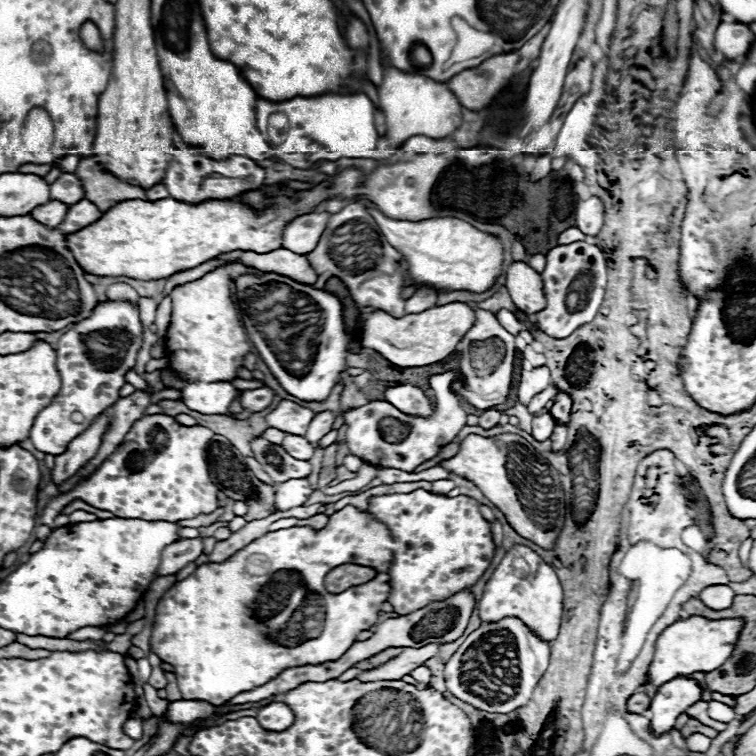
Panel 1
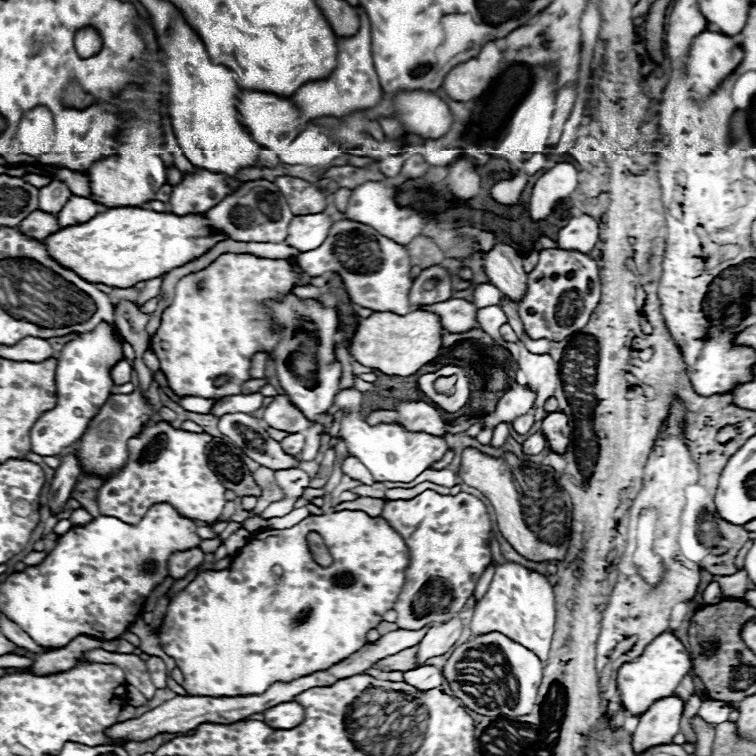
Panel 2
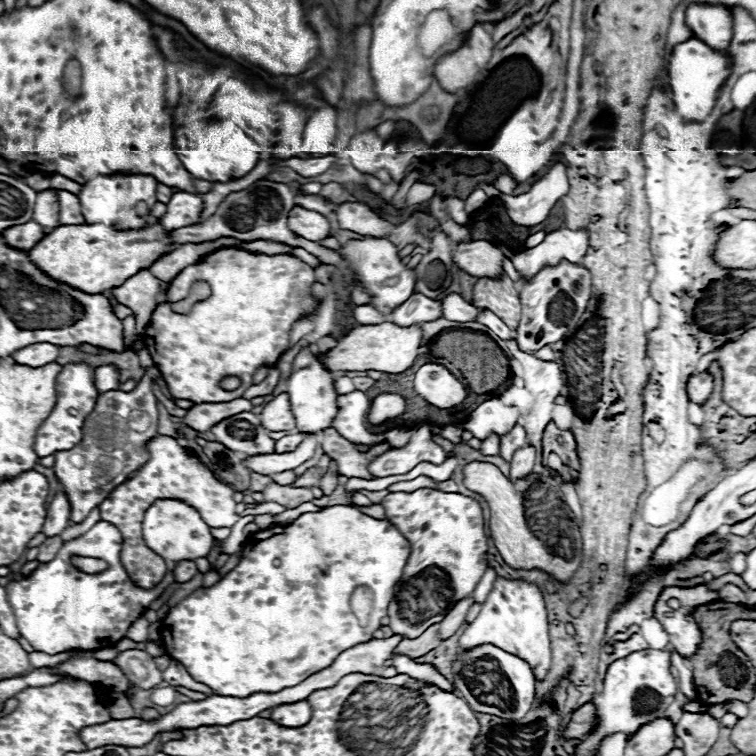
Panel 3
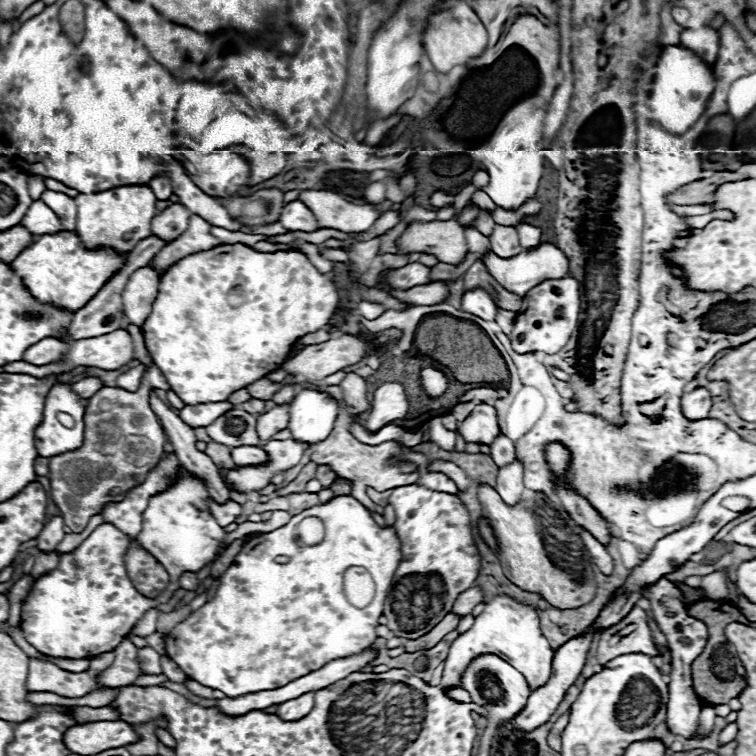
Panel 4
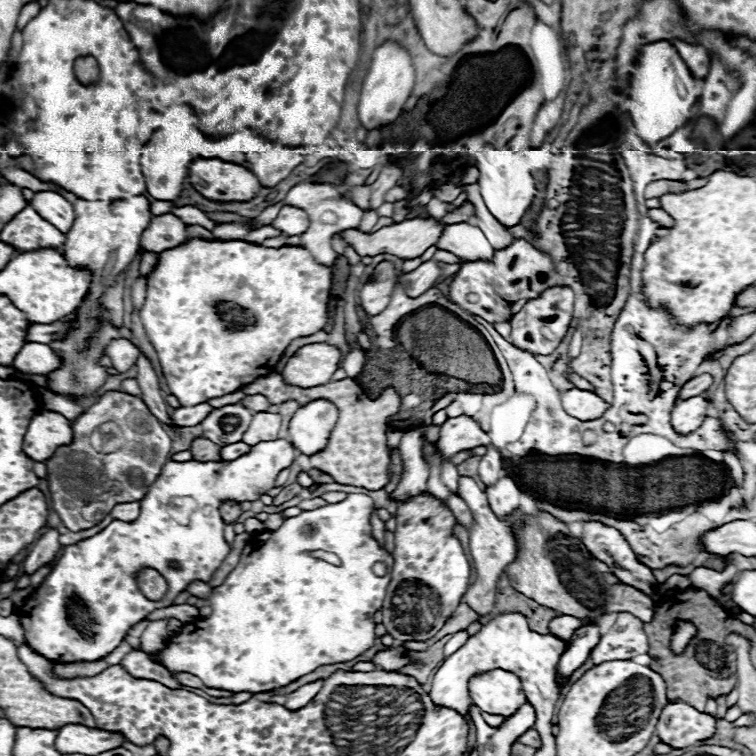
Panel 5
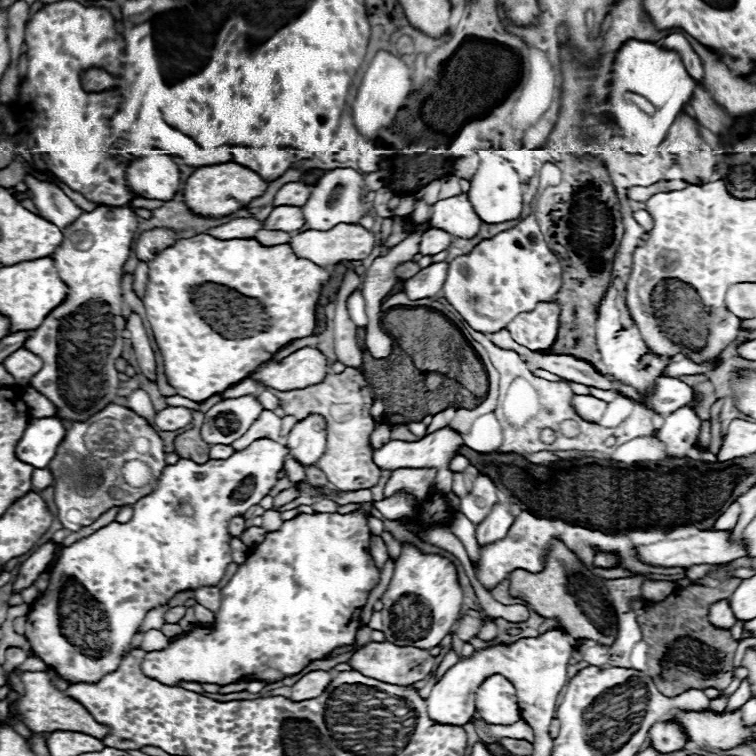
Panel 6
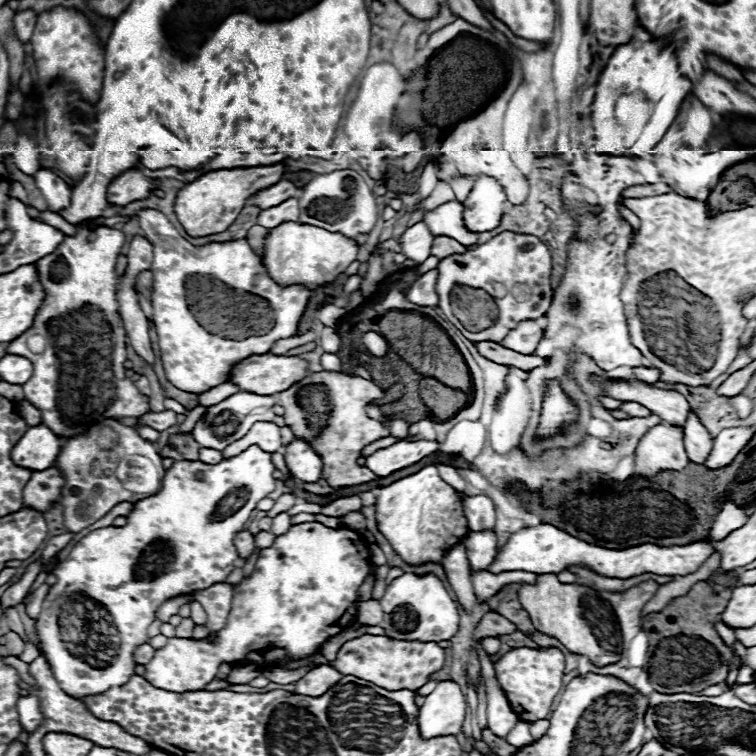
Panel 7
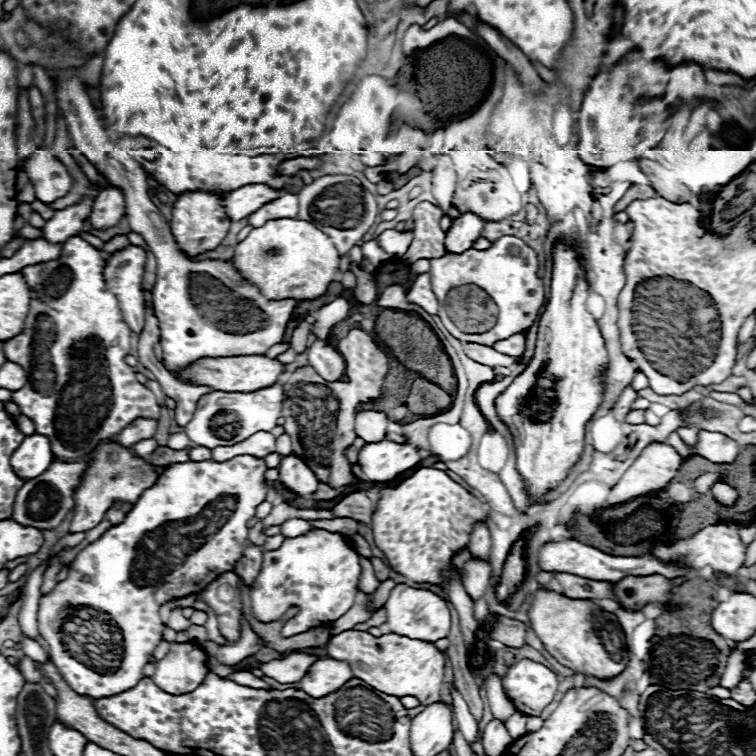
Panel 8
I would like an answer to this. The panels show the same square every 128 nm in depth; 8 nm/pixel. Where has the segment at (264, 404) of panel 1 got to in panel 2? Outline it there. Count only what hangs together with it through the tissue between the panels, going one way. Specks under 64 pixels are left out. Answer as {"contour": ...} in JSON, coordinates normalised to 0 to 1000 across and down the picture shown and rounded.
{"contour":[[[344,519],[336,521],[310,521],[310,524],[299,524],[294,529],[288,529],[280,540],[278,548],[283,550],[294,550],[299,545],[323,545],[323,548],[333,548],[341,540],[347,540],[347,529],[349,524]]]}

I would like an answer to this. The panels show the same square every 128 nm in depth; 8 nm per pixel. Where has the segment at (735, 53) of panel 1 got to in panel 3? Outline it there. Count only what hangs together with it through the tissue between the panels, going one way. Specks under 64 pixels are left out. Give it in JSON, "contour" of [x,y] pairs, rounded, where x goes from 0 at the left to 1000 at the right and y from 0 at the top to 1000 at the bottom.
{"contour":[[[913,50],[897,58],[886,77],[886,114],[892,122],[892,138],[907,159],[931,159],[947,135],[947,122],[958,111],[960,101],[966,101],[968,77],[958,66],[944,66],[934,56],[923,50]]]}

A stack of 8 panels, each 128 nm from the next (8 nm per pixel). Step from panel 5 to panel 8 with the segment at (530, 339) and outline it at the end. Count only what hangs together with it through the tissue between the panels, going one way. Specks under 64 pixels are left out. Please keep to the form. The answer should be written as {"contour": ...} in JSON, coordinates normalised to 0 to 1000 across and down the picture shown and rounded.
{"contour":[[[688,439],[688,442],[680,442],[669,450],[661,450],[659,455],[653,455],[653,463],[672,468],[672,471],[680,471],[680,474],[688,474],[696,463],[696,439]]]}

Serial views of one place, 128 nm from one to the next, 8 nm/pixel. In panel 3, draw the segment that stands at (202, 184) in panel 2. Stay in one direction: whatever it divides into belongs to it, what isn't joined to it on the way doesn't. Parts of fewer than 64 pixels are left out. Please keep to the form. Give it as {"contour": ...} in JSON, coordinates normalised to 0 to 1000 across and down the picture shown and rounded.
{"contour":[[[235,251],[220,270],[222,280],[212,288],[212,296],[217,302],[233,304],[246,296],[259,296],[265,291],[265,283],[270,278],[270,259],[265,254],[243,254]]]}

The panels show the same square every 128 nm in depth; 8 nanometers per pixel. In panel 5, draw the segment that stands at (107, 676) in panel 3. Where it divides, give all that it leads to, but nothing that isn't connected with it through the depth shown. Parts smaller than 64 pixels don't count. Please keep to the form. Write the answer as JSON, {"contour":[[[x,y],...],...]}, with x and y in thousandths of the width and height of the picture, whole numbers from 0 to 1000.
{"contour":[[[175,860],[169,862],[161,873],[159,881],[177,897],[193,897],[193,899],[206,899],[222,910],[238,910],[238,905],[225,894],[225,889],[212,881],[204,878],[188,860]]]}

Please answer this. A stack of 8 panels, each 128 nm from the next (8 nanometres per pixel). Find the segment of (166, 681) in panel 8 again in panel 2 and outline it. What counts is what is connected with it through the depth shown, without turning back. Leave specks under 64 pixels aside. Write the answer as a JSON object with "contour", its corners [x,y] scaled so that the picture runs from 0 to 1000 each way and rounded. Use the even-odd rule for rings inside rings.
{"contour":[[[450,675],[450,677],[439,677],[439,680],[429,680],[429,683],[407,683],[402,685],[397,693],[386,696],[386,698],[376,698],[376,701],[349,701],[344,706],[339,706],[336,712],[331,712],[331,717],[310,735],[307,746],[296,754],[275,754],[275,757],[265,757],[243,780],[238,780],[233,786],[233,791],[225,794],[222,799],[222,810],[212,825],[212,833],[209,833],[209,847],[212,847],[212,857],[230,870],[233,881],[241,886],[243,892],[243,905],[241,910],[251,918],[251,921],[325,921],[325,918],[341,918],[341,915],[349,915],[357,905],[368,902],[368,899],[384,899],[384,894],[405,894],[405,889],[418,889],[418,886],[431,886],[442,878],[447,878],[450,873],[455,873],[458,868],[463,868],[463,862],[471,862],[474,857],[479,857],[479,852],[484,852],[484,839],[487,833],[497,831],[503,823],[505,823],[505,812],[521,802],[526,786],[529,786],[529,778],[534,772],[534,757],[537,757],[537,749],[540,749],[540,722],[534,720],[537,725],[537,741],[519,741],[519,717],[529,717],[529,728],[532,728],[532,709],[503,683],[487,683],[484,677],[479,675]],[[418,701],[429,720],[434,722],[434,730],[439,735],[439,749],[423,749],[415,743],[413,738],[413,730],[407,725],[407,704]],[[362,749],[370,749],[373,751],[373,762],[365,762],[360,757]],[[450,757],[466,757],[471,762],[471,770],[468,775],[463,778],[447,778],[447,775],[439,775],[439,762],[450,759]]]}

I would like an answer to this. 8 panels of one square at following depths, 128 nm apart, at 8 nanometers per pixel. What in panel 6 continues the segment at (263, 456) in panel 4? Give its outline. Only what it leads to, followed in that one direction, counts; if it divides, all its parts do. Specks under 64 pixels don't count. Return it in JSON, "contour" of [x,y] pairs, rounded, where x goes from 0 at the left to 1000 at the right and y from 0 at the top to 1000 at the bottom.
{"contour":[[[283,587],[278,593],[278,606],[280,608],[299,608],[299,603],[307,603],[312,595],[307,590],[296,590],[296,587]]]}

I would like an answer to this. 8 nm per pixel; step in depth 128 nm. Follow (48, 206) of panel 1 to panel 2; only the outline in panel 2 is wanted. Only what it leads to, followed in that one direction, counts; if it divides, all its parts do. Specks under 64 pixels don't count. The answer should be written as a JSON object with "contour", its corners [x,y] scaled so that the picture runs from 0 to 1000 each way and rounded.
{"contour":[[[45,278],[34,291],[29,291],[26,302],[29,307],[34,307],[34,312],[50,312],[50,317],[58,317],[66,310],[79,304],[77,286],[56,280],[56,278]]]}

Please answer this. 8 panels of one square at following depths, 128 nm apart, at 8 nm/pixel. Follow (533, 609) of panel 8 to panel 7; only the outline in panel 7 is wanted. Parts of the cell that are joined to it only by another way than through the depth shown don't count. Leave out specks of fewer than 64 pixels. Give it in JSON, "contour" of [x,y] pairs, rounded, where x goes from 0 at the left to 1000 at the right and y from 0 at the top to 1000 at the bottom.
{"contour":[[[712,759],[706,772],[696,772],[688,770],[685,778],[685,794],[693,802],[693,807],[701,812],[701,820],[706,823],[706,831],[712,836],[720,836],[725,841],[735,841],[749,860],[778,868],[788,881],[802,881],[802,878],[812,878],[820,873],[823,865],[823,841],[820,841],[820,828],[817,828],[817,817],[807,802],[804,794],[796,794],[794,786],[772,772],[743,772],[738,767],[735,759]]]}

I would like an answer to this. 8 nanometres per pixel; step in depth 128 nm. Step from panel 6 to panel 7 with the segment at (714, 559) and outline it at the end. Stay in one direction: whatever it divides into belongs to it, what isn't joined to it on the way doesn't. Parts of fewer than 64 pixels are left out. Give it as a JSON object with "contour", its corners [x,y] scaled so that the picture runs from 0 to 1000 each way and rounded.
{"contour":[[[712,693],[693,701],[685,701],[675,709],[675,714],[659,728],[653,743],[646,749],[648,757],[675,757],[675,754],[693,754],[704,759],[725,759],[725,757],[743,757],[759,746],[775,746],[780,754],[796,762],[817,762],[831,765],[849,757],[862,759],[889,759],[889,762],[907,762],[923,754],[939,735],[944,733],[944,722],[937,714],[921,714],[907,722],[868,722],[868,720],[844,720],[831,722],[823,728],[804,728],[783,722],[751,704],[733,698],[730,693]]]}

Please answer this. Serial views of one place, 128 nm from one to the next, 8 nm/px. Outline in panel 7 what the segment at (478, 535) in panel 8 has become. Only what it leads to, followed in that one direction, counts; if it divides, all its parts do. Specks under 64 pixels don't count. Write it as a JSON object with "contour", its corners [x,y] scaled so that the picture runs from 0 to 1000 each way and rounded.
{"contour":[[[643,653],[616,656],[616,659],[614,659],[614,683],[616,683],[616,688],[619,688],[622,701],[653,698],[656,675],[653,675],[651,659],[646,659]]]}

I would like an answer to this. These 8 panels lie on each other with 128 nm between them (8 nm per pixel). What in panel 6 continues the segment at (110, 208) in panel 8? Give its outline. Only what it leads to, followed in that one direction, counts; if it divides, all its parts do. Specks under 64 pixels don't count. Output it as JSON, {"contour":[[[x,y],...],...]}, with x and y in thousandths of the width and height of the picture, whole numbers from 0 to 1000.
{"contour":[[[209,193],[177,212],[167,228],[169,243],[183,259],[198,265],[228,265],[238,249],[235,214]]]}

